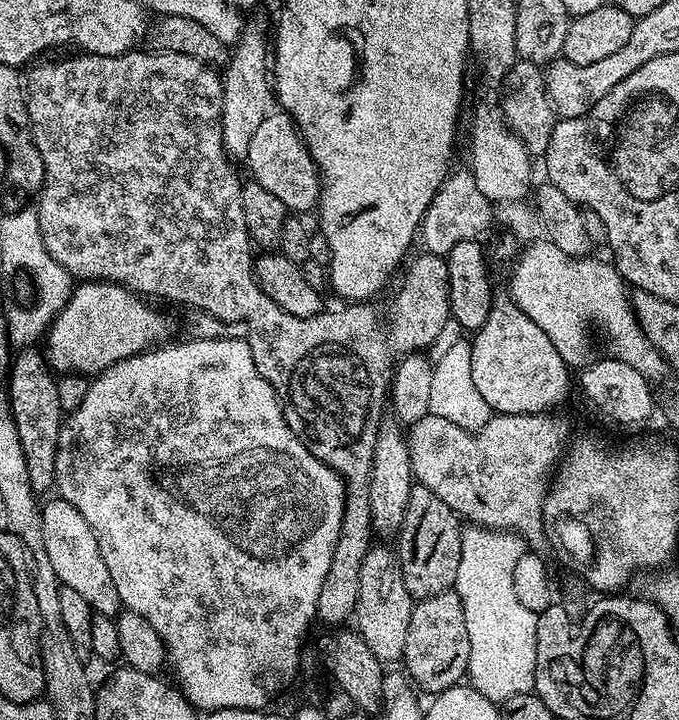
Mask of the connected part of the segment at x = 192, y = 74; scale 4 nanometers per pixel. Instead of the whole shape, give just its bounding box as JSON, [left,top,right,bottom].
[26,50,452,626]

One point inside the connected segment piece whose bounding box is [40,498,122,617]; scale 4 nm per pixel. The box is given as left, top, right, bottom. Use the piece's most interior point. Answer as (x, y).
(73, 551)

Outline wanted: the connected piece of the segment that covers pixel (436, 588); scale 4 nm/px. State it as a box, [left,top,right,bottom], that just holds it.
[398,486,462,601]

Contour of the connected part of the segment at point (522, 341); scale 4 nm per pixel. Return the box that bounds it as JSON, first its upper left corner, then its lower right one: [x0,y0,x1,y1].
[470,303,574,416]

